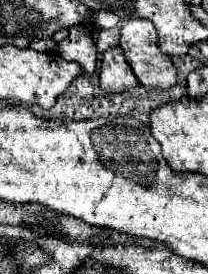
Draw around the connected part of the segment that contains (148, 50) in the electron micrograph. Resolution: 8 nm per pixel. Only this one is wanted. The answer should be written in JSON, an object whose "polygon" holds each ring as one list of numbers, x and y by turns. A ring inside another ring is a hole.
{"polygon":[[130,19,122,25,120,35,120,47,142,85,160,89,176,85,176,67,158,47,154,23,146,19]]}

